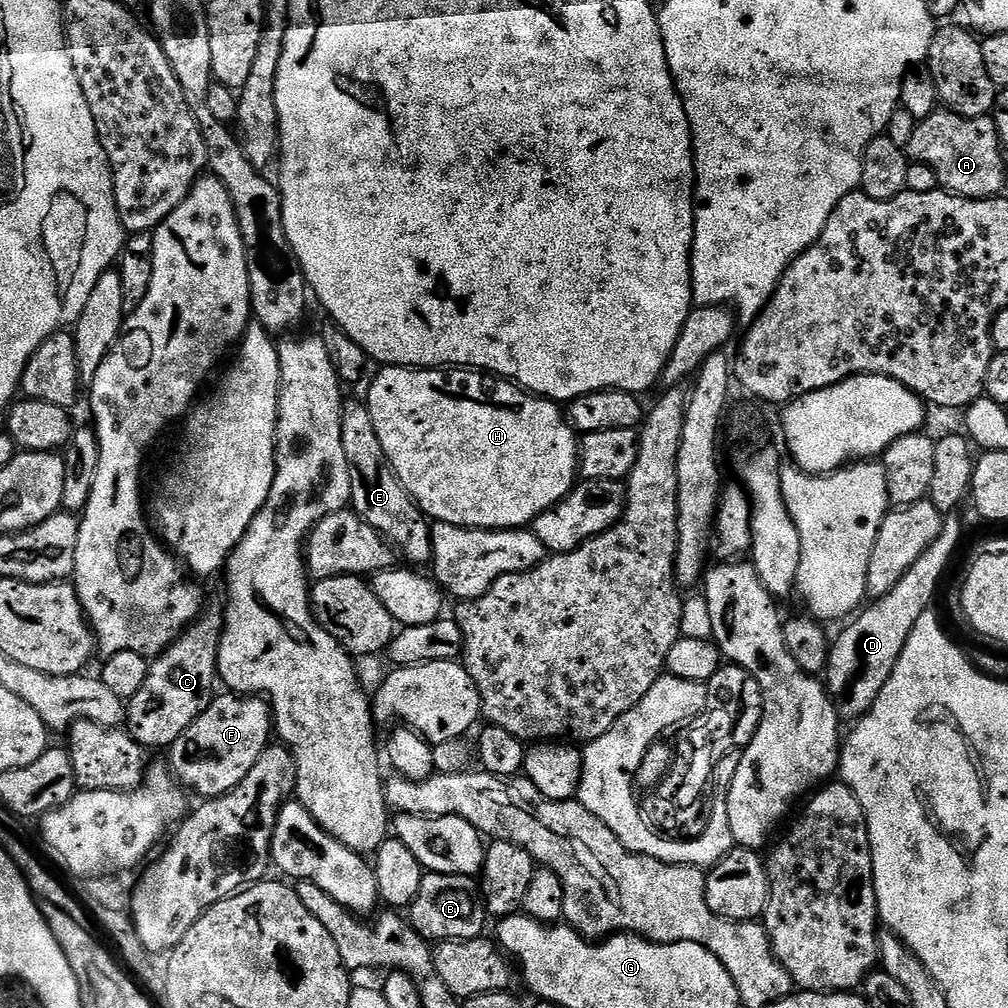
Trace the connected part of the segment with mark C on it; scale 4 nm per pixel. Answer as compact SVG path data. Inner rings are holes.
M209 603L180 633L174 644L149 663L146 682L142 682L142 690L138 690L138 694L134 694L132 699L127 701L126 731L132 735L134 742L141 744L145 750L171 748L172 743L203 714L204 709L214 699L212 687L218 684L216 660L220 657L220 633L224 631L224 610L219 603L211 604Z

